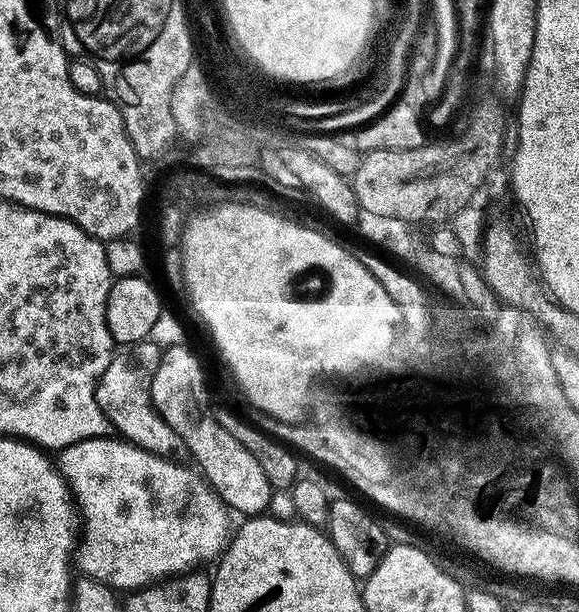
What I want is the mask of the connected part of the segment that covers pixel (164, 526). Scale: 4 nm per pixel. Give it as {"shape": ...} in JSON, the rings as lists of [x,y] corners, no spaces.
{"shape":[[[93,437],[85,441],[77,441],[73,445],[63,448],[57,455],[57,466],[63,475],[64,481],[71,488],[72,496],[77,504],[78,514],[87,522],[87,532],[82,532],[77,543],[77,567],[83,570],[82,574],[89,579],[101,581],[106,587],[110,587],[119,593],[134,593],[142,591],[145,587],[154,587],[160,581],[166,581],[172,577],[186,575],[194,572],[202,563],[214,564],[226,552],[229,540],[233,535],[233,523],[231,527],[232,512],[224,503],[218,492],[212,490],[212,486],[198,470],[190,471],[187,467],[182,467],[174,458],[167,458],[161,455],[154,455],[144,448],[136,447],[134,443],[128,442],[123,437]]]}

